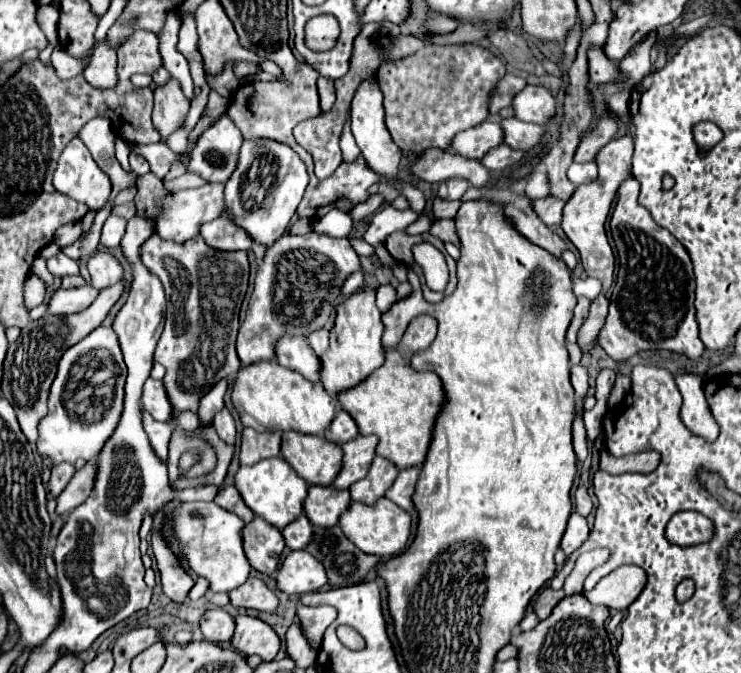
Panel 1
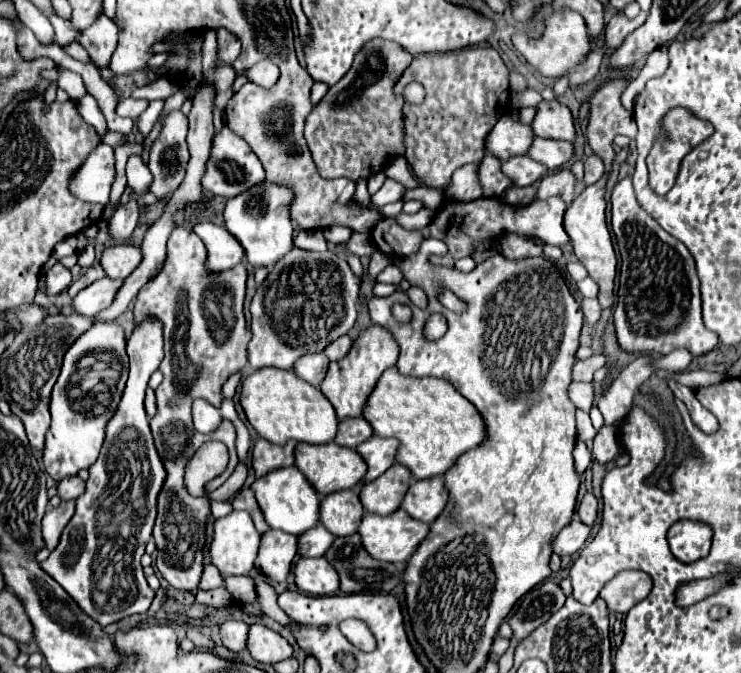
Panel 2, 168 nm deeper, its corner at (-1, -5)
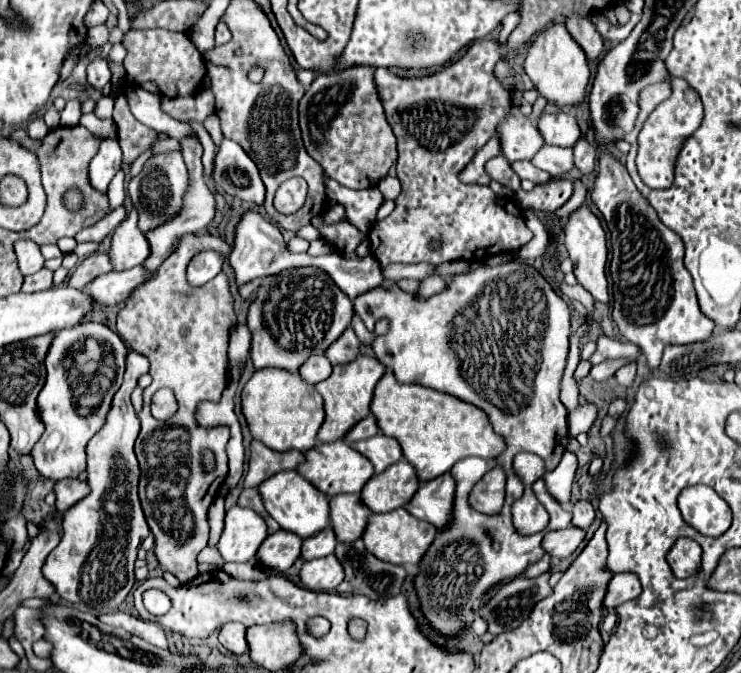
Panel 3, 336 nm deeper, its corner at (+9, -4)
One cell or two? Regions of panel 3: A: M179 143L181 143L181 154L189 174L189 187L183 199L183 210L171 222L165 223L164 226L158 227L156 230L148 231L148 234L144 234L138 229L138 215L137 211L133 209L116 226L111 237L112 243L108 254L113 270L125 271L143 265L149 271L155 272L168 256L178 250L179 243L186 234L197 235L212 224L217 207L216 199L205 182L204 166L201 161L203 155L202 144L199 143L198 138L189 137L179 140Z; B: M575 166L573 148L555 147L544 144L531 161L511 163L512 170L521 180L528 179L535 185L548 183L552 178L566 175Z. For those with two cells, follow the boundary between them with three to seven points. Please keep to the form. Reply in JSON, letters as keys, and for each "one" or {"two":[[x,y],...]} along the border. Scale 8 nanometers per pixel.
{"A":{"two":[[146,234],[150,253],[143,264]]},"B":{"two":[[530,162],[545,170],[552,177]]}}

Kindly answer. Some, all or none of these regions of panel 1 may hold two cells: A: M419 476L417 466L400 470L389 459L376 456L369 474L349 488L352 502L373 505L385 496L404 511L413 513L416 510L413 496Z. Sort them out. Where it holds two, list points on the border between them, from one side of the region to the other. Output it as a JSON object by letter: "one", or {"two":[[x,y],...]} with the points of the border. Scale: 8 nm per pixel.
{"A":{"two":[[400,470],[392,484],[384,492],[384,495]]}}

